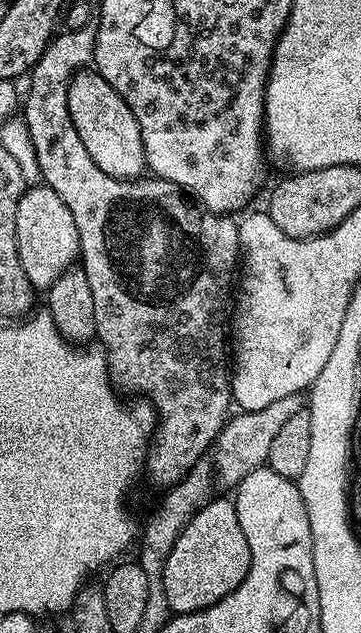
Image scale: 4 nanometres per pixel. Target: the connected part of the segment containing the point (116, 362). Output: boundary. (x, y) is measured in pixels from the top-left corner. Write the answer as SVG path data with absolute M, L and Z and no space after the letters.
M91 23L82 29L71 29L61 31L54 36L53 40L43 51L43 55L33 64L32 69L27 74L29 90L23 93L23 107L25 103L25 114L23 120L27 131L31 135L31 143L35 147L37 162L41 168L40 180L67 203L67 208L71 210L71 215L75 215L75 227L79 231L79 243L81 251L79 254L80 264L87 275L87 284L91 287L91 299L95 302L95 327L97 328L96 340L107 350L107 360L109 362L109 380L122 394L144 395L154 409L157 411L157 427L153 430L153 436L149 443L149 452L145 455L144 472L149 473L149 477L157 485L170 487L179 483L190 471L197 461L202 460L212 450L217 437L221 433L221 428L231 416L231 369L225 365L225 325L227 329L227 317L225 321L225 308L230 308L229 288L235 285L235 270L239 265L239 254L241 244L239 243L238 222L232 216L223 213L213 213L207 206L192 196L182 196L180 201L178 190L173 187L161 187L165 189L133 189L133 181L120 181L107 171L99 171L95 167L95 162L91 160L91 155L87 155L87 147L83 147L83 142L79 139L79 131L71 123L71 111L67 111L67 87L69 81L76 73L82 69L90 68L93 65L93 52L95 51L95 35L97 34L96 24Z

